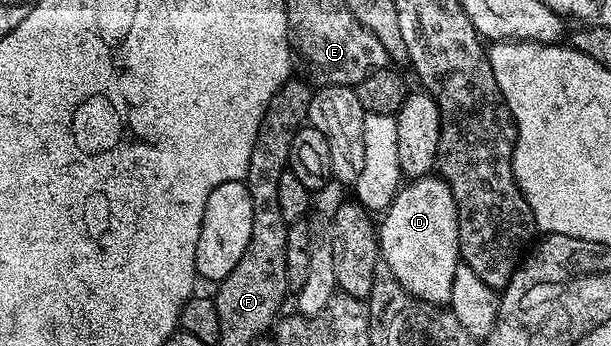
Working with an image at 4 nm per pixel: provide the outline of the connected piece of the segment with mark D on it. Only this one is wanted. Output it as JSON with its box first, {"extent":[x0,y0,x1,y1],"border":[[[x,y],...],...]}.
{"extent":[377,174,459,306],"border":[[[438,174],[404,183],[377,224],[382,263],[411,296],[436,306],[450,305],[453,274],[459,269],[459,219],[449,186]]]}

